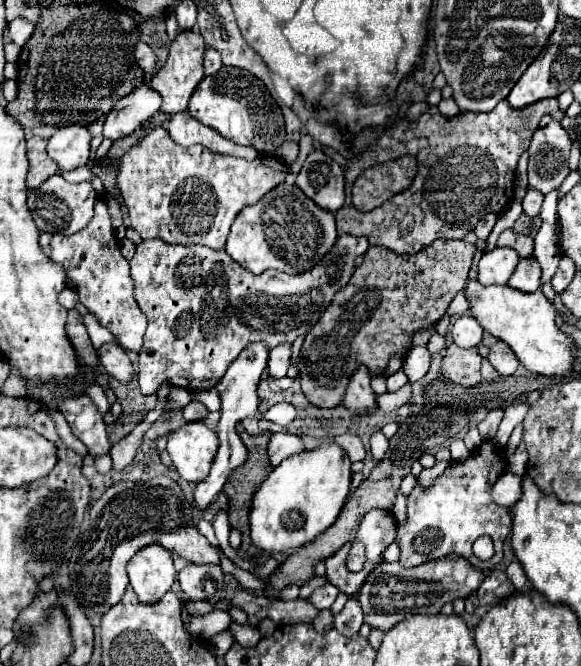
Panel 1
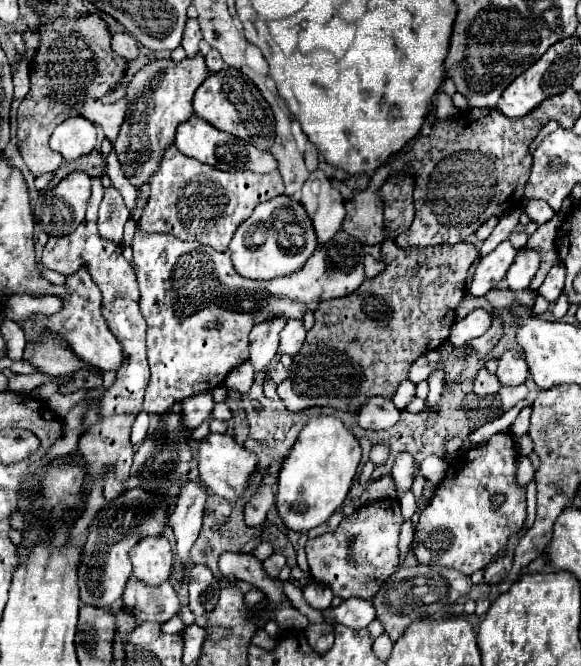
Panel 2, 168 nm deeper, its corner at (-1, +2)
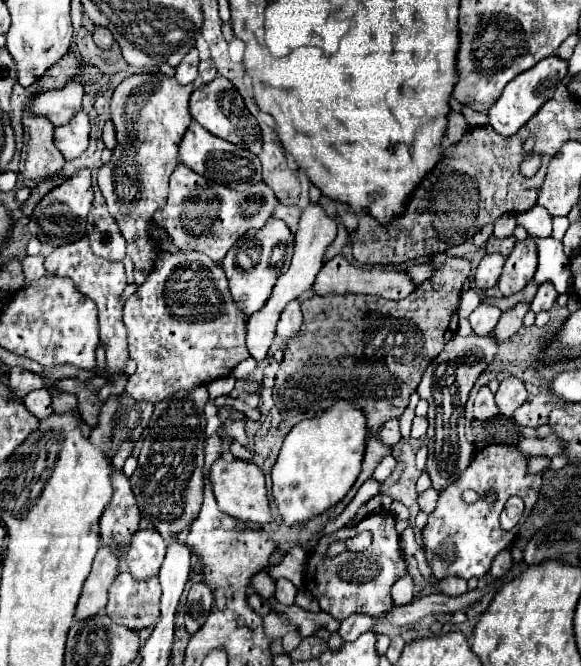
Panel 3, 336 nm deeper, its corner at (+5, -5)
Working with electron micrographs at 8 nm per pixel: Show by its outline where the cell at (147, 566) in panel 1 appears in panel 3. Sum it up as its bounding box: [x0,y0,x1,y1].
[126,527,166,581]

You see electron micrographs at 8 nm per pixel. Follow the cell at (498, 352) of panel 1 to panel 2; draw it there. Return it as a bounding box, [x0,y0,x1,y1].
[496,350,528,386]

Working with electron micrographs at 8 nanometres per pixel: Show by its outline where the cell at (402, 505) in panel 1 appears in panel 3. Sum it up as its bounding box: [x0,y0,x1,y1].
[392,577,414,605]

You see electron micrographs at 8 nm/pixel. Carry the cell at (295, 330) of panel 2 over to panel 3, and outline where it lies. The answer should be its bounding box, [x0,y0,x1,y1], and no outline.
[276,299,302,341]

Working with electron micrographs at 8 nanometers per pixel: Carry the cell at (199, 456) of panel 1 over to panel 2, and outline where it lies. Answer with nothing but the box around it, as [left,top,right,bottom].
[196,432,258,500]

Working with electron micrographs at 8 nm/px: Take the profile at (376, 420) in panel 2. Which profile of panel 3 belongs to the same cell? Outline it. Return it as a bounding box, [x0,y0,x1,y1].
[380,419,402,447]

